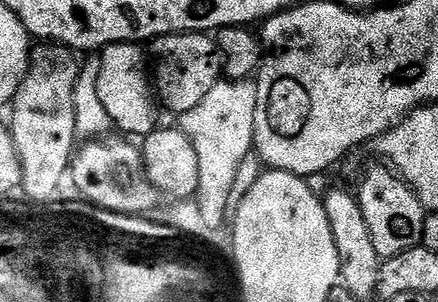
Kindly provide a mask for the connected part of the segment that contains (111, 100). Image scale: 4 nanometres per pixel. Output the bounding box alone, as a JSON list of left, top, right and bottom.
[97,43,160,138]

